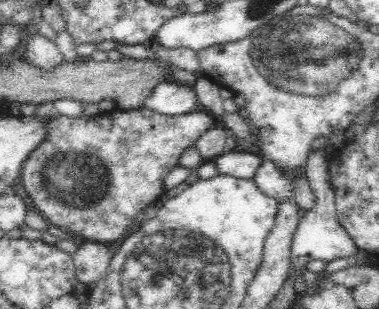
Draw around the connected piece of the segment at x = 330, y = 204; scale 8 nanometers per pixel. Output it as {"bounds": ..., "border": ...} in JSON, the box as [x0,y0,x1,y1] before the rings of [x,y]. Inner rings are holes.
{"bounds":[290,148,359,267],"border":[[[324,148],[314,149],[308,152],[304,174],[308,179],[309,185],[316,197],[316,205],[310,210],[305,211],[305,215],[296,225],[291,243],[290,265],[301,267],[313,260],[321,260],[328,263],[336,258],[355,257],[359,255],[359,249],[354,241],[347,235],[346,229],[339,223],[336,214],[336,201],[333,186],[329,182],[329,161],[330,153]]]}

